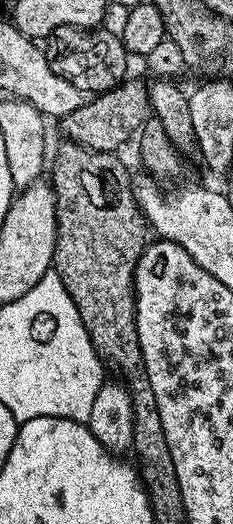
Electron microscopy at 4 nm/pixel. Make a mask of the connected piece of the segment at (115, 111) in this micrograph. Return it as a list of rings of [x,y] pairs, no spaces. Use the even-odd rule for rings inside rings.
[[[125,79],[108,92],[101,92],[85,99],[78,110],[70,110],[70,114],[59,117],[58,124],[65,132],[67,139],[73,144],[81,144],[95,152],[119,153],[120,147],[128,139],[135,137],[144,123],[150,118],[147,83],[140,80]]]

